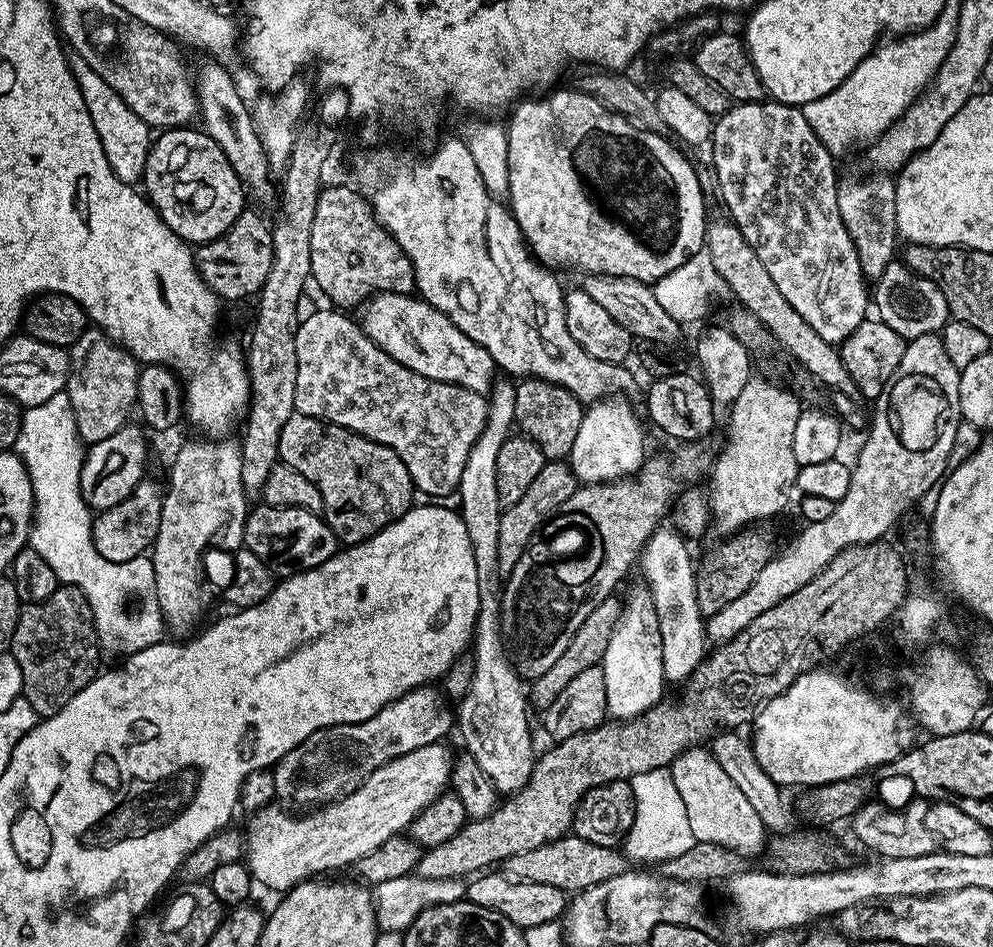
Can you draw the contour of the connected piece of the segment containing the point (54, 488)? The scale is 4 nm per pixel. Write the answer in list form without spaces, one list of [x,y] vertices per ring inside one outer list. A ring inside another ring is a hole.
[[[67,391],[54,394],[54,398],[50,398],[48,404],[34,406],[23,413],[21,432],[18,434],[14,451],[28,467],[36,499],[30,546],[38,550],[42,558],[46,558],[46,563],[50,570],[54,570],[61,585],[77,588],[82,590],[82,594],[86,594],[96,623],[96,636],[100,640],[101,649],[107,655],[109,652],[112,656],[127,658],[161,643],[166,636],[166,625],[156,597],[156,579],[151,559],[147,555],[142,555],[130,562],[110,562],[110,558],[102,558],[102,554],[98,554],[96,549],[96,540],[92,536],[94,512],[84,501],[84,494],[80,491],[80,475],[84,466],[86,445],[78,434],[74,406],[70,404]],[[131,600],[136,600],[136,608],[128,604]]]

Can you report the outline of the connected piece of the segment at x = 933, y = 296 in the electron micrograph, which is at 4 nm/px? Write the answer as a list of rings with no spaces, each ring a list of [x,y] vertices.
[[[903,262],[886,266],[882,278],[875,281],[874,312],[881,322],[890,326],[894,334],[904,337],[905,341],[918,338],[922,334],[939,333],[950,319],[948,303],[942,290],[938,290],[932,280],[911,272]]]

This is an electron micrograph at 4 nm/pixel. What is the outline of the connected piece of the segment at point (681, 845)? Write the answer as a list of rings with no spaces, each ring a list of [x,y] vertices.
[[[667,769],[646,771],[633,776],[629,784],[635,798],[635,820],[622,842],[627,856],[636,862],[664,862],[685,857],[696,839],[671,773]]]

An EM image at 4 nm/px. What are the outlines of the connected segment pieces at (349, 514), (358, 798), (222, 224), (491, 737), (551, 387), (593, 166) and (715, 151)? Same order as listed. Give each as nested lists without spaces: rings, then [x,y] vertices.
[[[293,414],[282,428],[279,459],[318,486],[324,499],[322,515],[341,545],[370,539],[413,507],[412,475],[394,449],[319,416]]]
[[[440,742],[418,746],[418,750],[410,750],[410,754],[402,754],[386,762],[386,766],[374,770],[374,774],[370,774],[370,778],[366,778],[366,782],[362,782],[362,786],[358,786],[358,790],[354,790],[349,796],[300,814],[304,816],[296,817],[294,813],[287,812],[292,811],[287,807],[255,809],[249,815],[252,817],[248,820],[248,832],[246,831],[246,863],[253,881],[257,885],[265,884],[266,887],[273,888],[277,894],[283,894],[297,884],[319,877],[319,872],[324,872],[327,868],[355,865],[366,854],[378,850],[378,846],[382,846],[382,842],[386,842],[391,836],[401,835],[411,825],[413,818],[426,806],[433,804],[449,787],[454,756],[444,746]]]
[[[185,126],[164,130],[157,135],[160,136],[157,140],[155,137],[151,141],[142,184],[143,187],[148,187],[147,199],[164,219],[166,226],[170,226],[170,230],[174,230],[183,240],[187,240],[189,245],[199,246],[224,236],[232,229],[237,218],[246,210],[246,188],[230,166],[226,154],[222,154],[222,150],[211,140],[207,132],[195,132],[194,129],[195,127]]]
[[[498,626],[479,627],[474,636],[474,648],[472,686],[459,701],[456,726],[458,732],[460,728],[465,751],[475,758],[498,792],[508,796],[520,792],[528,784],[536,761],[528,718],[528,692],[523,677],[512,665],[503,632]]]
[[[524,378],[516,384],[517,410],[515,427],[523,435],[538,442],[547,461],[565,461],[571,457],[574,440],[582,428],[585,405],[570,390],[545,380]]]
[[[573,90],[573,92],[556,92],[545,95],[543,98],[524,98],[515,105],[516,113],[512,121],[507,121],[508,134],[508,165],[510,166],[510,186],[507,197],[512,200],[510,211],[518,222],[520,233],[532,253],[541,264],[551,266],[553,269],[581,268],[581,273],[593,276],[625,276],[641,280],[644,284],[654,285],[670,274],[678,270],[706,244],[706,215],[704,216],[705,189],[700,186],[700,177],[697,169],[692,169],[692,164],[667,140],[667,135],[658,132],[646,132],[635,128],[626,117],[619,116],[616,112],[606,110],[602,102],[598,102],[593,96],[585,92]]]
[[[740,102],[729,107],[723,116],[719,117],[712,126],[712,138],[710,149],[712,148],[711,171],[714,173],[714,184],[720,187],[720,196],[724,199],[724,204],[728,207],[727,215],[732,223],[738,226],[740,233],[750,242],[750,246],[762,258],[762,266],[770,273],[770,278],[774,278],[774,286],[782,293],[782,298],[826,338],[826,342],[837,346],[844,343],[844,340],[858,330],[858,326],[866,319],[870,312],[870,284],[862,270],[862,262],[858,260],[858,250],[854,248],[854,238],[850,238],[850,230],[846,230],[846,222],[842,222],[842,214],[838,210],[838,175],[836,176],[836,164],[831,152],[822,146],[818,134],[806,122],[803,111],[799,107],[791,104],[777,104],[775,102]]]

